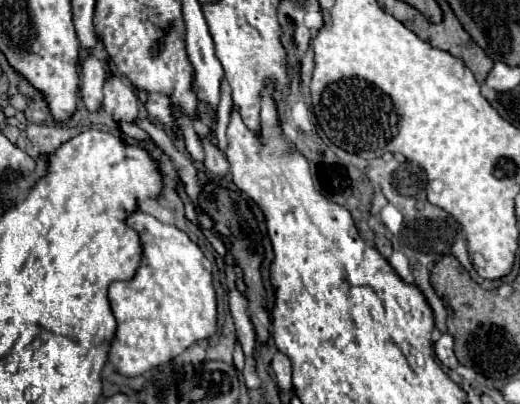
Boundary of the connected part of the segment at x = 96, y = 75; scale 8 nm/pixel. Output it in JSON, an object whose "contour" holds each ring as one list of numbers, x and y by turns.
{"contour":[[89,55,81,65,81,99,87,111,99,111,103,105,103,85,107,79,105,67,95,55]]}

